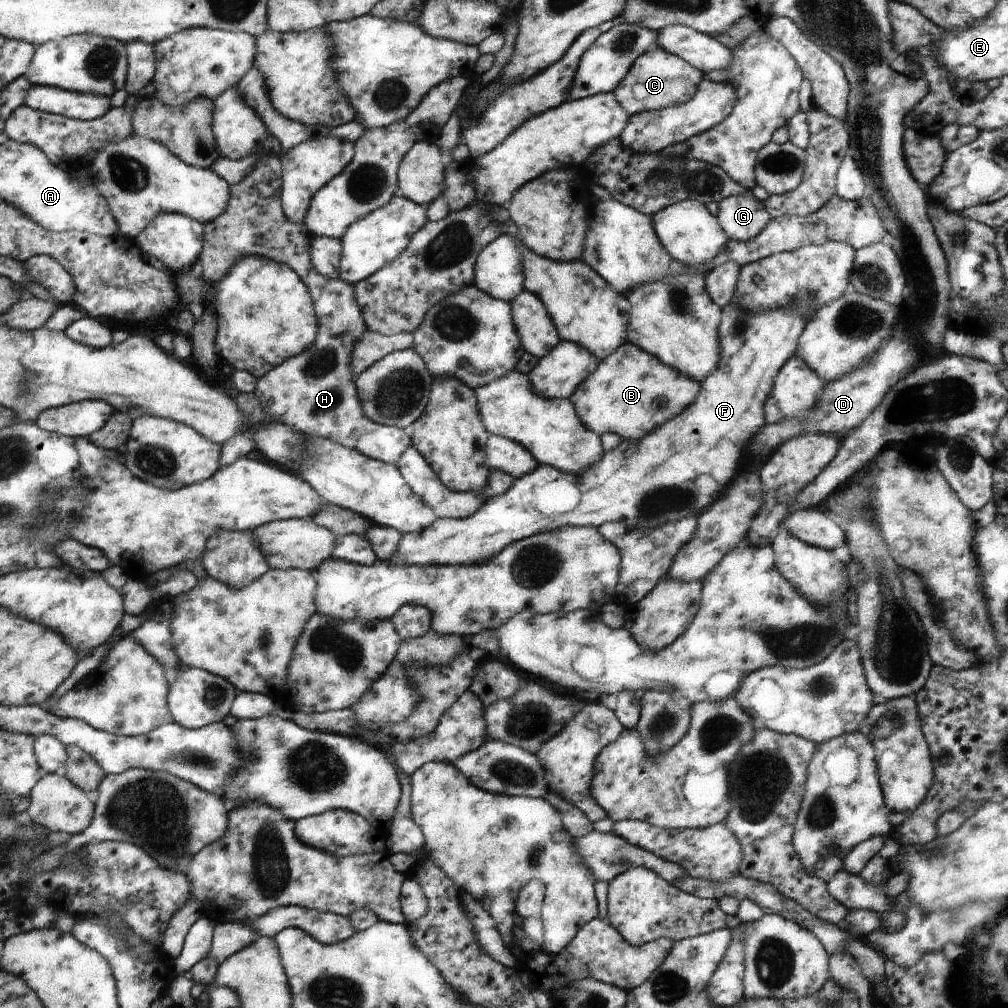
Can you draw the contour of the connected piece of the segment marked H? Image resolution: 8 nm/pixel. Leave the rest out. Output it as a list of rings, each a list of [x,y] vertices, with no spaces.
[[[328,278],[315,303],[316,312],[319,313],[319,334],[315,342],[300,355],[286,360],[278,368],[273,367],[267,375],[258,379],[254,394],[275,420],[295,432],[317,435],[364,456],[396,465],[403,453],[412,446],[411,438],[403,429],[369,420],[357,396],[351,360],[355,344],[362,339],[367,328],[358,306],[354,285],[342,278]]]

